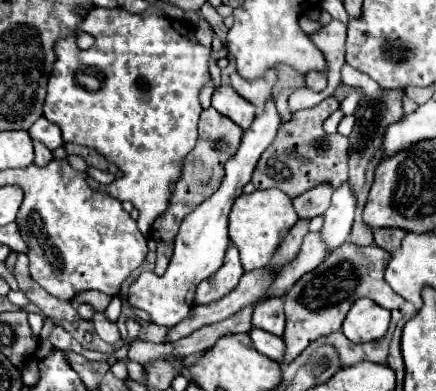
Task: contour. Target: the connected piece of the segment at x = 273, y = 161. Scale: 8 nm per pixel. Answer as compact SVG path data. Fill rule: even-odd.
M328 97L310 109L296 111L292 115L292 121L282 123L276 139L262 153L254 169L252 183L256 185L256 189L276 187L290 197L298 197L300 193L324 181L332 183L334 187L340 187L342 183L346 183L348 181L348 147L350 147L348 137L340 137L338 133L328 135L322 129L324 119L336 109L338 109L338 101L334 97Z

